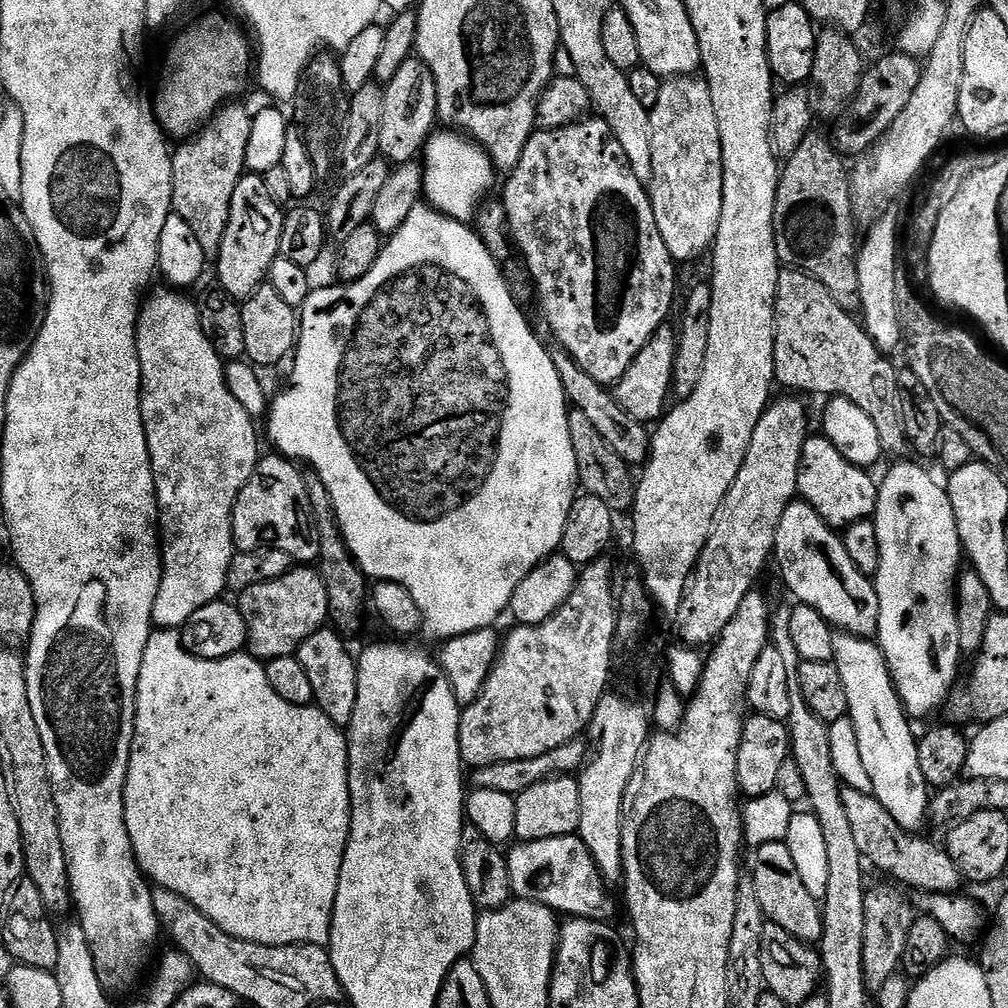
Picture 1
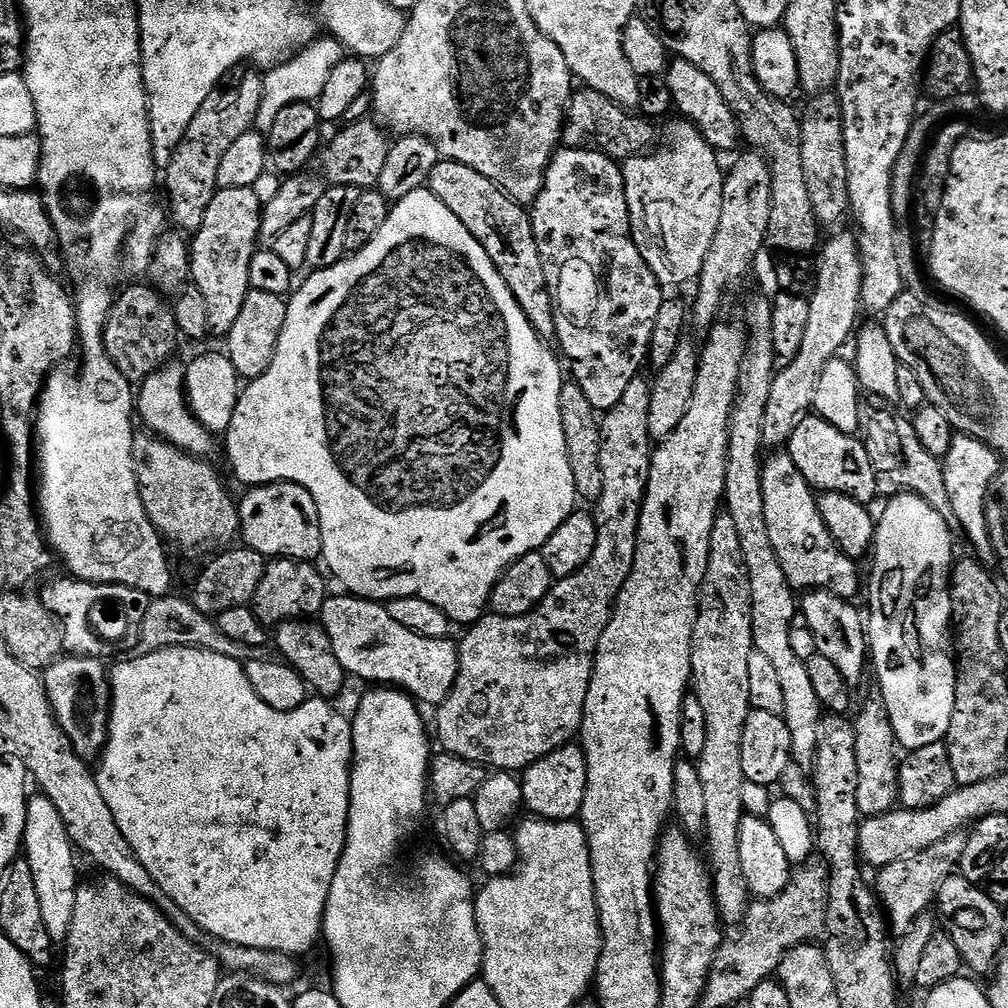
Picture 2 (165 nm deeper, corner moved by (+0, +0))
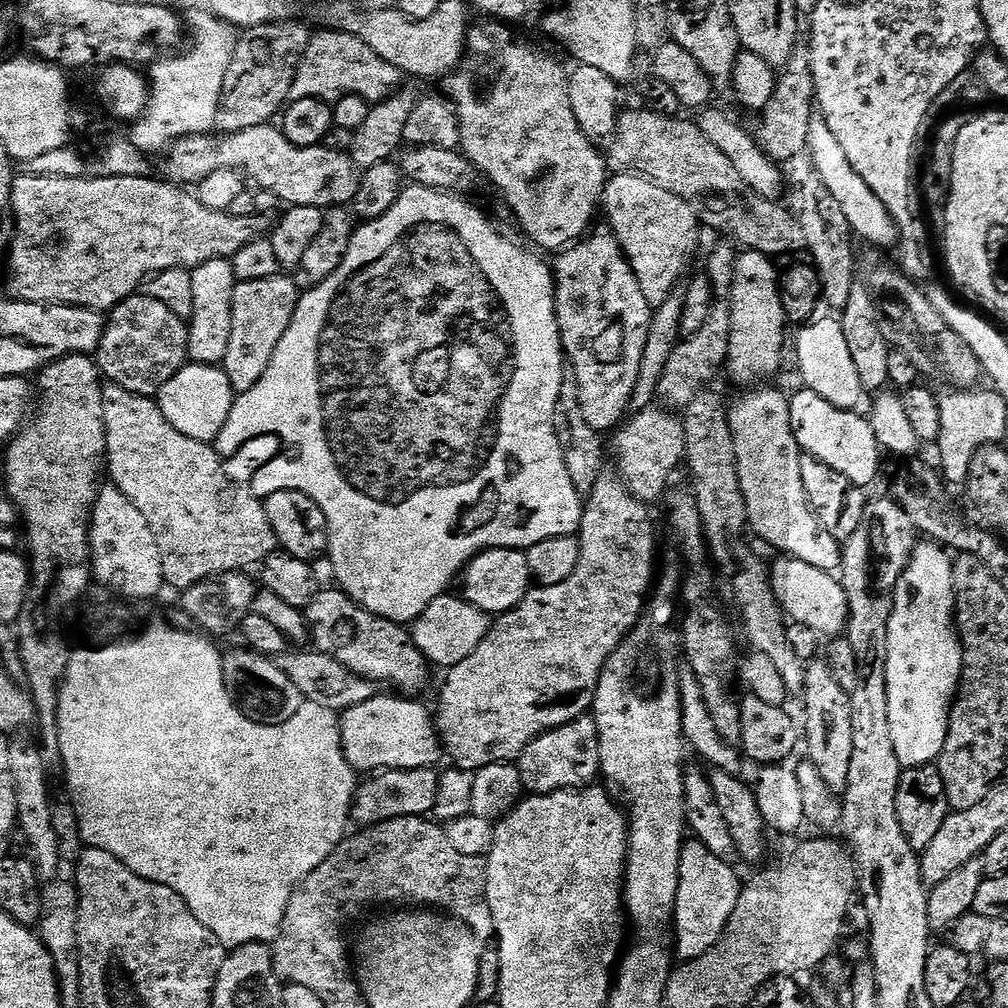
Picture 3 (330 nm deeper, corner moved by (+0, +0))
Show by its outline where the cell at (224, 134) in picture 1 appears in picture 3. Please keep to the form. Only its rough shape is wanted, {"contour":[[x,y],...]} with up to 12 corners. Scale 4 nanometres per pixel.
{"contour":[[263,24],[237,39],[217,133],[277,119],[310,32]]}

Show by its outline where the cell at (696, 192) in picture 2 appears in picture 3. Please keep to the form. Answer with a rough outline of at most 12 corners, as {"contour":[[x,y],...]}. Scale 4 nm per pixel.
{"contour":[[616,174],[602,212],[653,309],[702,225],[643,174]]}

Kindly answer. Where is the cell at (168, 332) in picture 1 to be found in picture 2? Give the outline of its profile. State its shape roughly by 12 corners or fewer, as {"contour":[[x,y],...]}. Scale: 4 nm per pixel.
{"contour":[[169,362],[138,388],[149,433],[211,457],[217,437],[188,407],[183,367]]}

